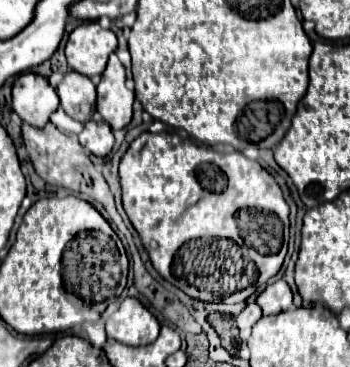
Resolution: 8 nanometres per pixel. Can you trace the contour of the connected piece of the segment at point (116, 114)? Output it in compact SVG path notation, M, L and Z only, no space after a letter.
M113 54L97 84L97 112L113 130L121 130L131 122L133 100L135 94L125 86L125 68Z

